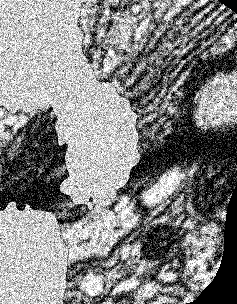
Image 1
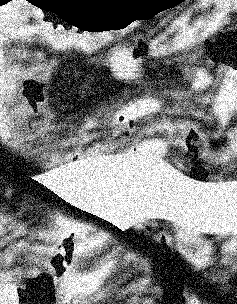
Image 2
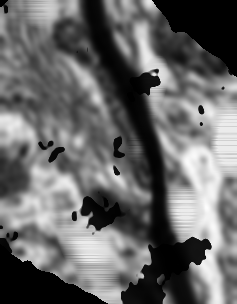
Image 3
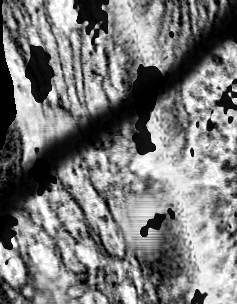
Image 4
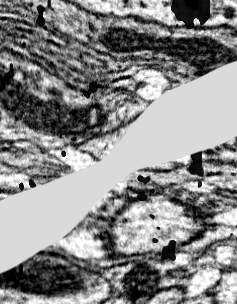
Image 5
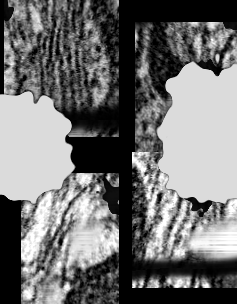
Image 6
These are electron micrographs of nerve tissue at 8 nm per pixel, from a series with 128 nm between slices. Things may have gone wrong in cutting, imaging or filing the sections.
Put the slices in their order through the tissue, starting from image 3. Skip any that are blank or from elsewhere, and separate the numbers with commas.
3, 4, 6, 5, 1, 2

